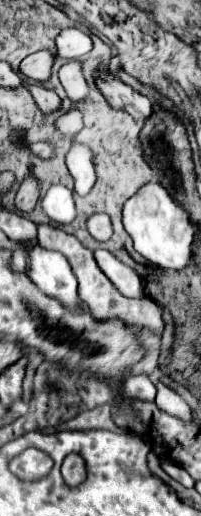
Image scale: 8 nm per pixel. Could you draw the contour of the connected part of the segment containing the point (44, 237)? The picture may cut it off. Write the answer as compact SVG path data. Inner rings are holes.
M45 225L45 231L39 231L39 243L41 243L45 249L59 251L59 253L63 253L63 255L67 257L67 261L69 261L71 269L73 269L73 273L75 273L75 277L77 277L77 283L79 283L79 289L77 289L77 291L79 291L79 299L87 305L87 309L91 311L91 315L93 315L95 319L101 319L101 321L103 321L103 319L117 317L117 319L127 321L129 325L133 325L133 327L137 327L137 329L149 327L149 329L153 329L153 331L159 333L159 335L163 333L165 323L163 323L159 305L157 305L153 299L149 299L149 297L145 297L145 299L129 299L129 297L121 295L121 293L117 291L117 287L105 277L105 273L101 273L99 265L97 265L97 261L95 261L95 257L93 257L93 251L84 247L77 237L65 233L65 231L59 229L59 227Z

